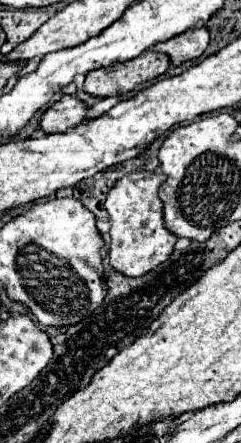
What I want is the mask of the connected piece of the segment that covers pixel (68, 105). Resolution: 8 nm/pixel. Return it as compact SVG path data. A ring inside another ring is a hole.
M63 95L41 117L41 129L45 133L63 133L81 125L87 117L87 105L75 95Z

